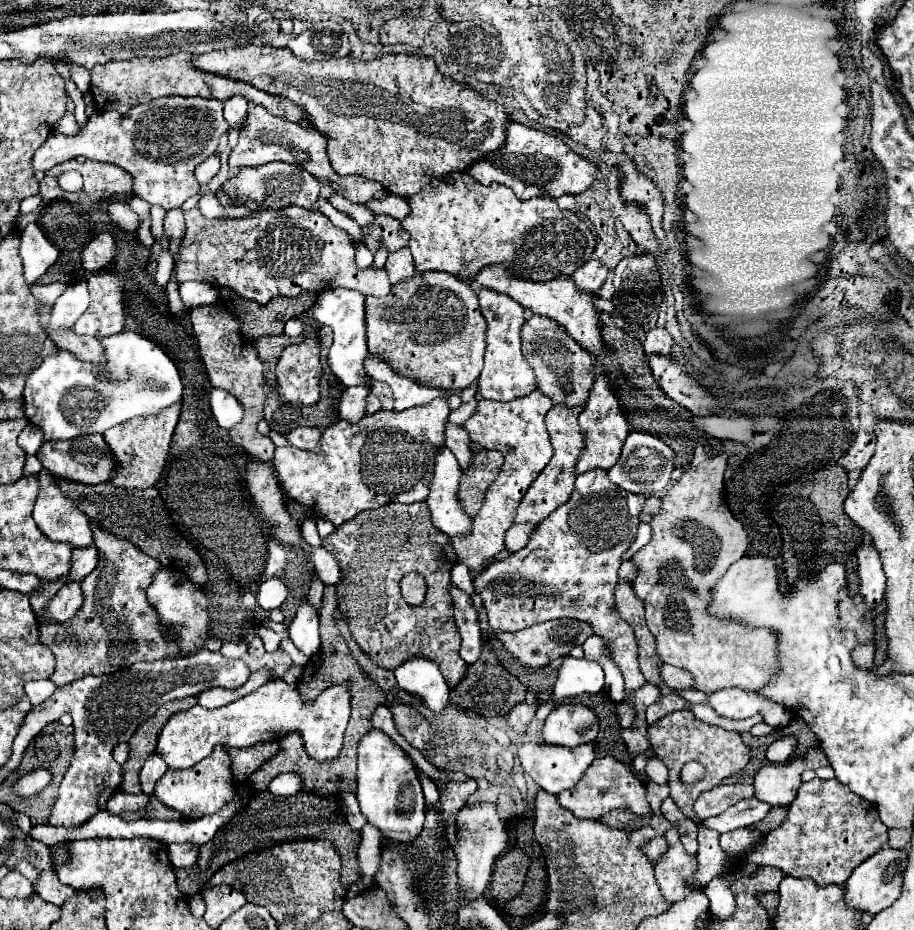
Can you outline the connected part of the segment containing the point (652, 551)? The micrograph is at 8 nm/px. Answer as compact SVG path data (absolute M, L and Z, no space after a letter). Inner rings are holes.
M717 440L709 442L709 446L697 444L689 468L661 496L661 510L649 522L653 530L651 540L633 556L637 576L631 586L635 596L641 598L645 606L647 628L655 636L655 644L657 644L655 650L661 662L691 672L695 690L701 690L705 694L723 688L743 688L755 692L763 688L767 678L777 672L775 634L767 630L751 632L737 622L725 622L707 616L707 604L715 580L719 580L725 574L725 570L745 554L749 546L749 538L743 524L739 524L739 520L733 518L733 514L725 504L725 492L723 492L725 466L727 466L727 454L719 450Z

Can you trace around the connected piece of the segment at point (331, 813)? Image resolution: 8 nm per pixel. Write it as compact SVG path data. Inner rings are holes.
M257 792L251 796L249 804L235 816L233 824L225 828L223 832L217 832L215 836L215 848L213 858L207 870L199 870L197 864L189 868L177 868L177 886L185 896L193 896L201 888L201 884L215 874L221 866L227 862L233 862L253 850L271 848L275 844L293 842L293 840L305 840L305 838L323 838L331 840L335 850L341 856L341 884L343 888L349 888L359 880L359 868L357 868L357 846L361 840L361 834L353 832L351 826L345 820L345 814L339 804L333 804L327 798L319 798L315 794L299 794L299 796L271 796L269 792Z

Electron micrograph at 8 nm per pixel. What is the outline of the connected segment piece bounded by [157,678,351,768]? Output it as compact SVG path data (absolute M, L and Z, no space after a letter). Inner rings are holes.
M275 678L227 706L215 710L193 706L187 712L173 714L159 734L157 754L167 762L167 768L191 768L207 754L211 754L219 744L231 748L247 748L261 742L281 740L287 732L297 730L305 740L305 752L309 758L317 762L331 762L343 748L343 734L349 722L349 712L351 694L345 686L329 686L323 694L319 694L315 702L305 704L295 684L287 684L281 678Z

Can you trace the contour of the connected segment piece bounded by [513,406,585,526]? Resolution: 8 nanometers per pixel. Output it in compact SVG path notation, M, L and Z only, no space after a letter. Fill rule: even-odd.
M557 406L551 408L545 416L545 424L547 424L547 432L551 436L551 444L553 444L553 458L551 462L543 468L543 472L537 476L537 480L529 486L527 494L523 496L515 520L513 524L541 524L541 520L545 520L555 508L559 508L561 504L565 504L571 498L573 492L573 482L575 482L575 462L583 450L583 434L581 428L577 424L577 416L583 410L583 406L579 408L565 408L565 406Z

